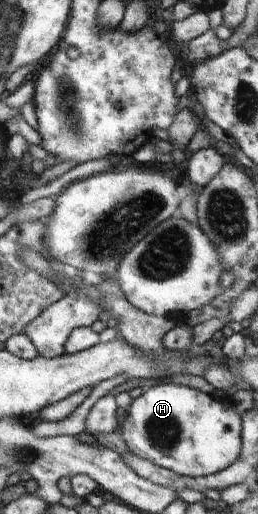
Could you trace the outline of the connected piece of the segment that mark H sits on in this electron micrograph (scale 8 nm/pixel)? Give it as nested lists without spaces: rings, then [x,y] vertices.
[[[173,383],[157,384],[146,388],[142,395],[133,399],[126,411],[119,433],[128,450],[174,473],[191,477],[212,475],[233,465],[241,456],[242,440],[239,436],[242,436],[242,418],[237,412],[229,410],[229,404],[223,404],[223,397],[215,400],[209,393],[199,392],[199,389]]]

